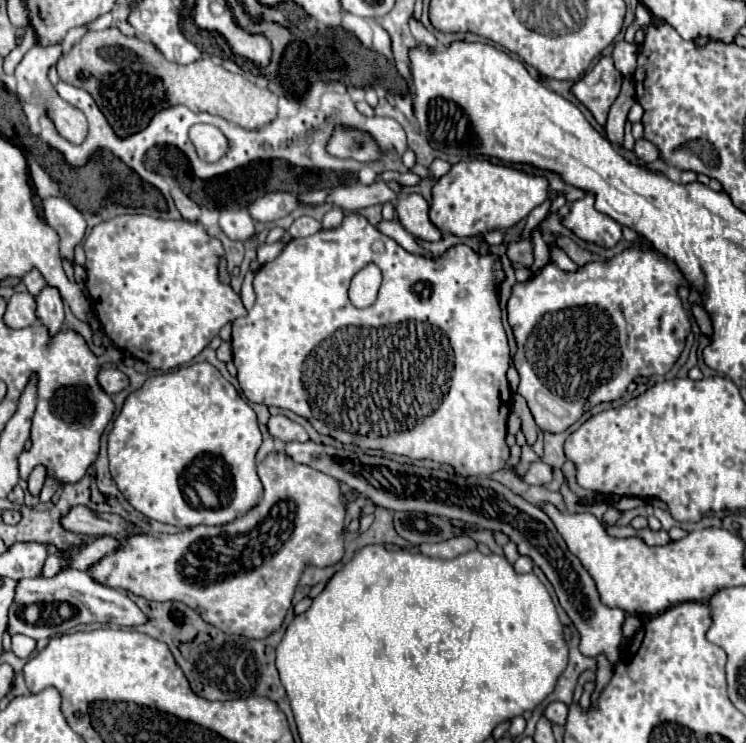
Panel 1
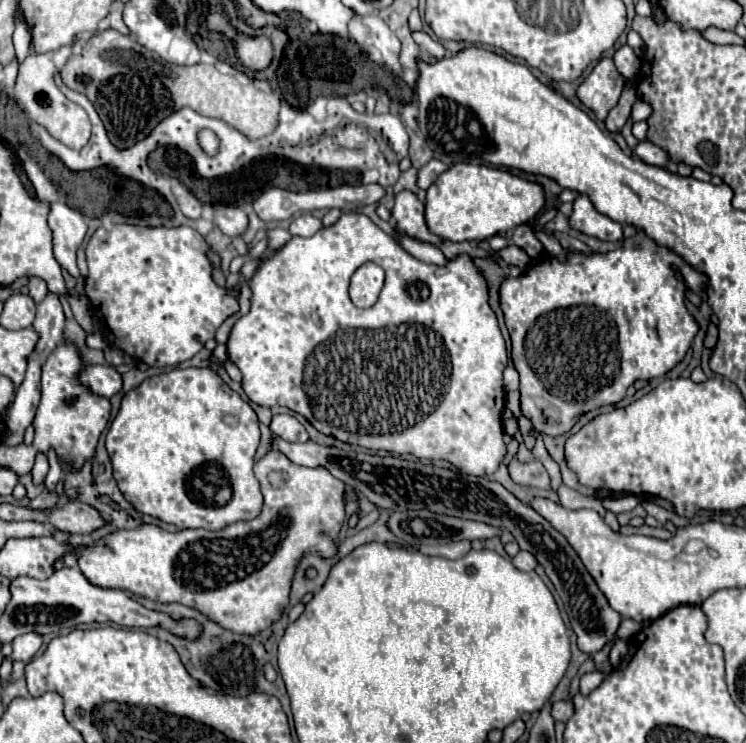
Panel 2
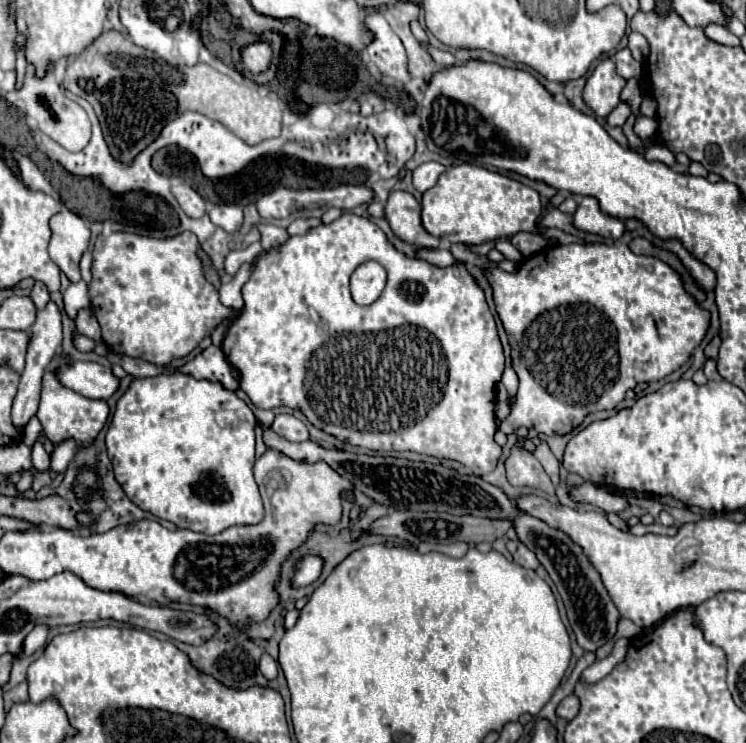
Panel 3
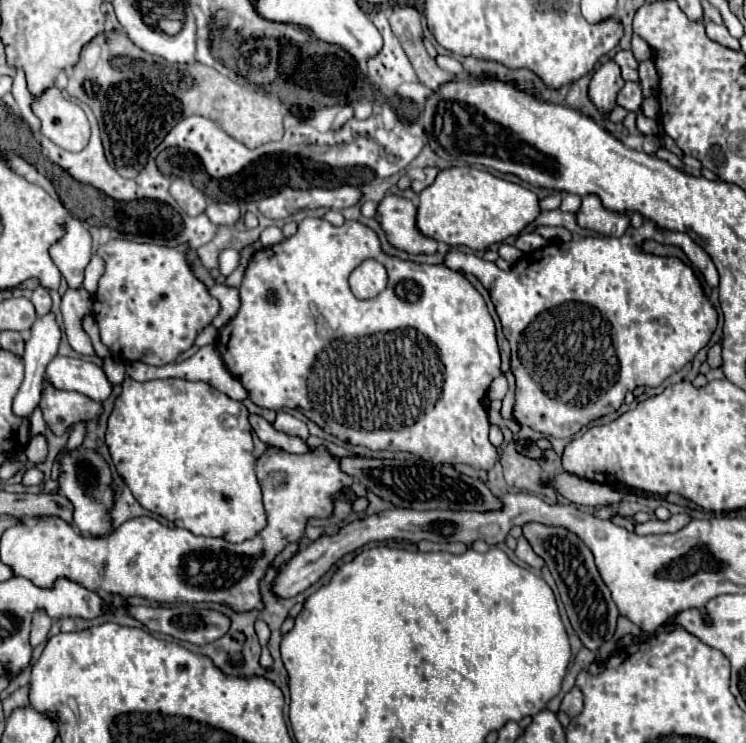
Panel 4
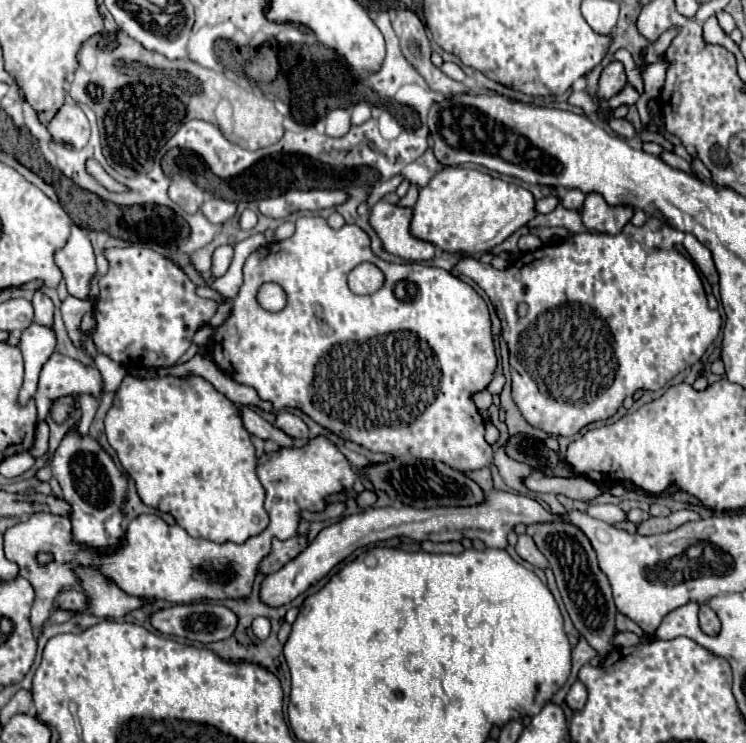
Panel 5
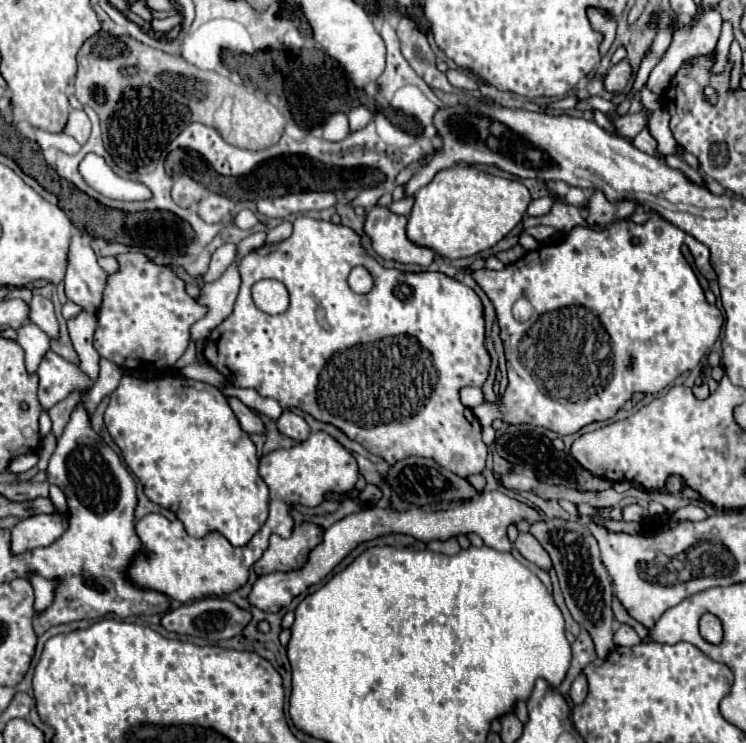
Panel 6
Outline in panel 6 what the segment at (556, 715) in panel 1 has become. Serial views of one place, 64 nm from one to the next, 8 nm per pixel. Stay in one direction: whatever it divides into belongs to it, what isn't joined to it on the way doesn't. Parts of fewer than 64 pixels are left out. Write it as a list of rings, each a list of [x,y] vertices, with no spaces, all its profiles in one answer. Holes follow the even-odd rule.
[[[580,674],[574,682],[572,682],[572,688],[570,688],[570,698],[574,704],[580,704],[584,698],[586,698],[586,692],[588,692],[588,682],[586,682],[586,676]]]

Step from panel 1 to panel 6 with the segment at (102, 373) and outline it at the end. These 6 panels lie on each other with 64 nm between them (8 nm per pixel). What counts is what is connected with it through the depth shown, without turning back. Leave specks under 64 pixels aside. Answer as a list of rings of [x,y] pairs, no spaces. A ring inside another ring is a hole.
[[[52,350],[44,354],[36,374],[40,378],[38,398],[44,410],[50,410],[72,390],[86,390],[92,386],[92,380],[88,380],[88,376],[84,376],[84,372],[80,372],[76,364],[66,362]]]

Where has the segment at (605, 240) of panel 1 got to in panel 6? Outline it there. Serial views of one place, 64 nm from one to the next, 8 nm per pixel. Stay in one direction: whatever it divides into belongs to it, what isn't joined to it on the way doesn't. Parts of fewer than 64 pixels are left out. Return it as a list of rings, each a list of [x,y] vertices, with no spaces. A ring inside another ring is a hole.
[[[594,192],[588,200],[588,224],[610,224],[612,220],[624,220],[634,214],[636,202],[632,200],[620,200],[610,202],[602,192]]]

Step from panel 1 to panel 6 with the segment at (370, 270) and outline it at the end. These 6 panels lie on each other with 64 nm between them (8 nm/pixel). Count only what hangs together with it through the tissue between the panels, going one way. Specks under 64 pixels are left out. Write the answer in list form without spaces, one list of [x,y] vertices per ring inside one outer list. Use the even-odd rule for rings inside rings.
[[[358,266],[358,268],[354,268],[354,270],[350,272],[348,284],[350,284],[350,288],[352,288],[354,292],[364,294],[364,292],[370,292],[370,290],[372,290],[372,276],[370,276],[370,272],[368,272],[366,268]]]

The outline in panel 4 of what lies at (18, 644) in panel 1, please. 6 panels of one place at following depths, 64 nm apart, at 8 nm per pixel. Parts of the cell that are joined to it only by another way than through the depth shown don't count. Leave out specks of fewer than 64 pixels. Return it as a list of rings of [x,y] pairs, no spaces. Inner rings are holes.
[[[36,610],[32,616],[32,634],[30,634],[30,644],[38,646],[40,642],[46,640],[48,630],[50,630],[52,620],[48,618],[48,614],[44,610]]]

